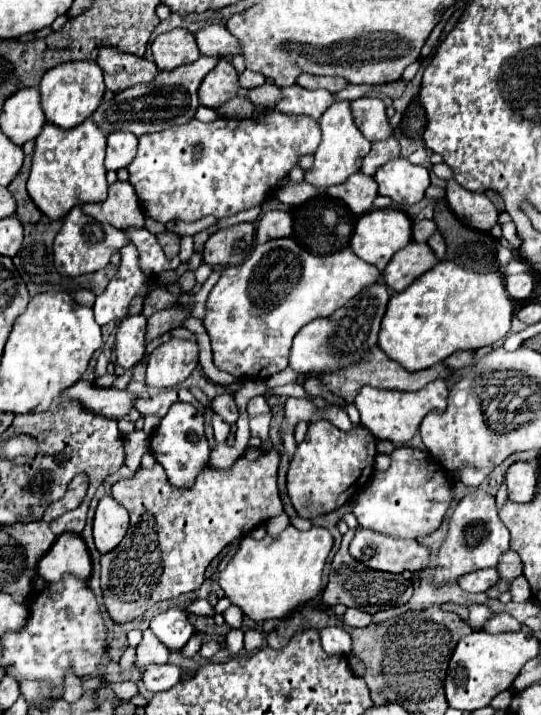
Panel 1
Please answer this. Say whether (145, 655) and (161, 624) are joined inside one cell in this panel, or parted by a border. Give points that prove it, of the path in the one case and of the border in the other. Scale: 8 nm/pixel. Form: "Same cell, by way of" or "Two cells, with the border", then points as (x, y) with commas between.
Two cells, with the border (148, 630), (172, 651)

